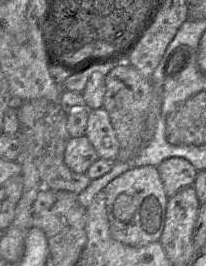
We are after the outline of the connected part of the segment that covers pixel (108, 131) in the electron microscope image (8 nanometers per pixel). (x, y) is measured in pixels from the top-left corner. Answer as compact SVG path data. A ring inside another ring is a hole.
M104 108L89 109L85 136L94 147L99 159L116 161L120 146L109 115Z

